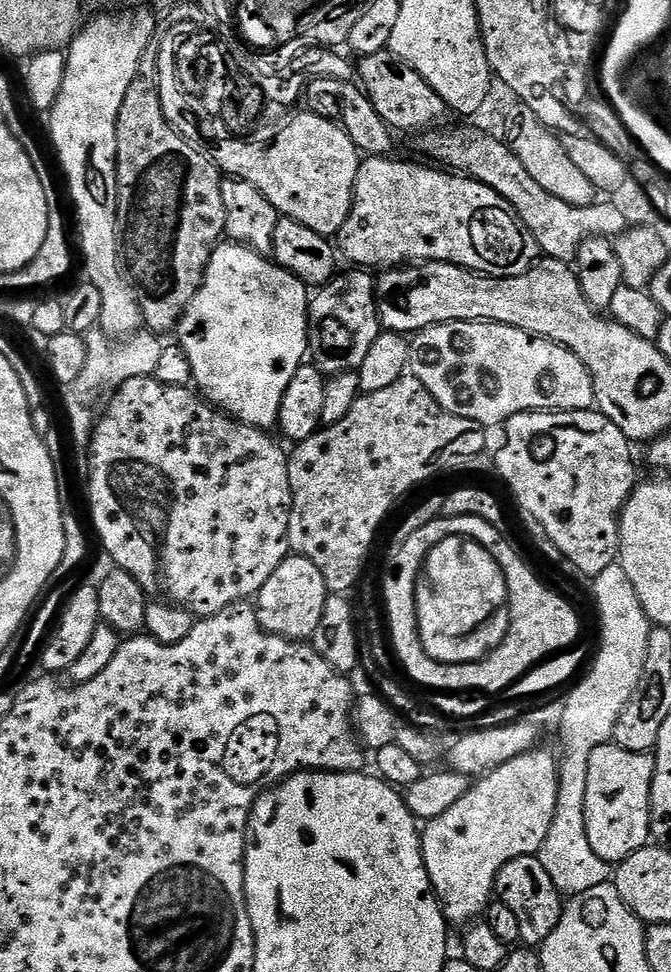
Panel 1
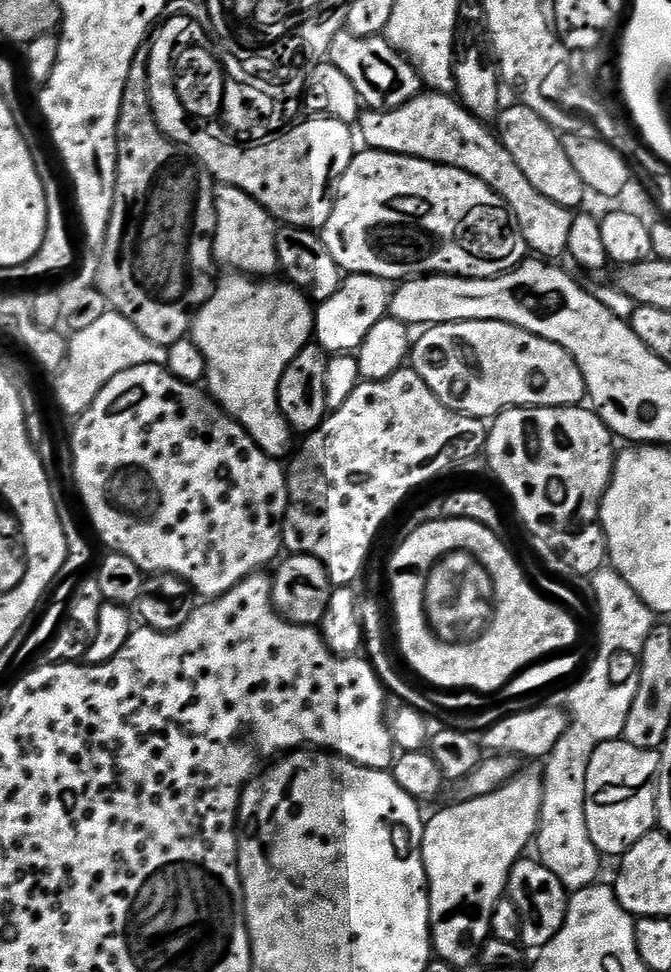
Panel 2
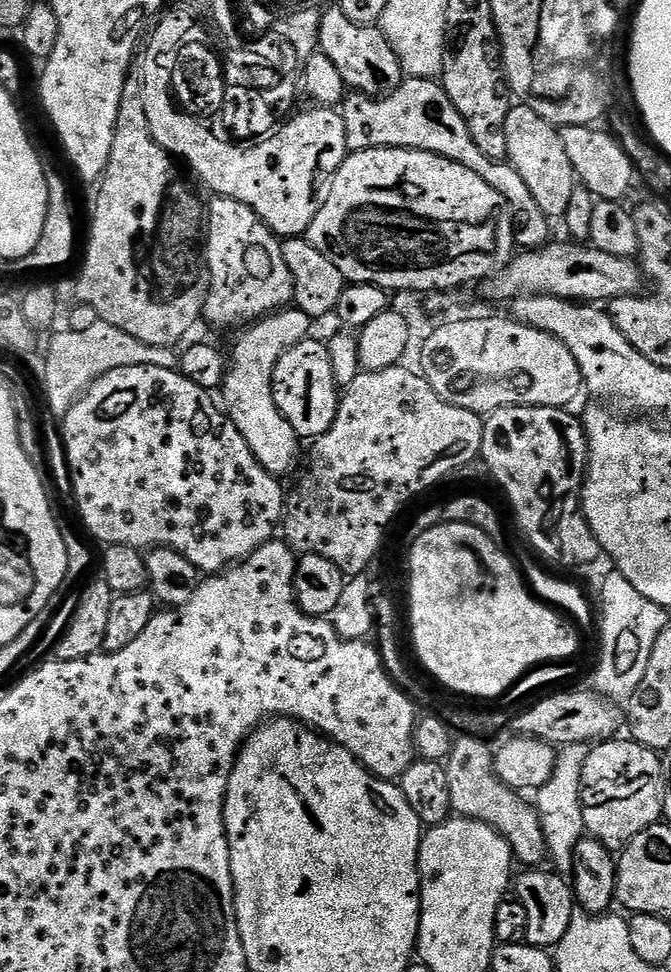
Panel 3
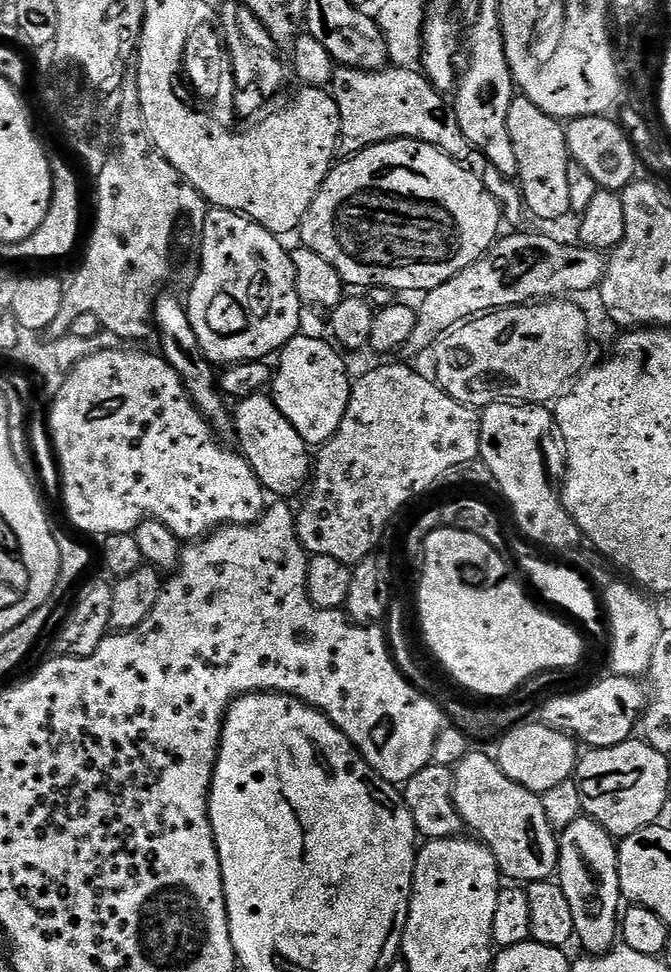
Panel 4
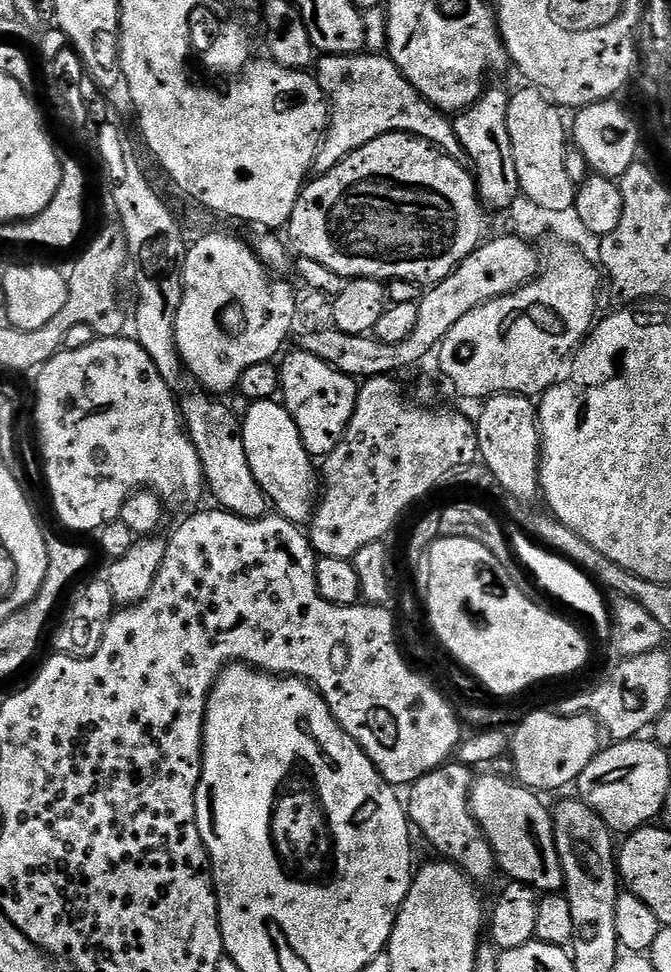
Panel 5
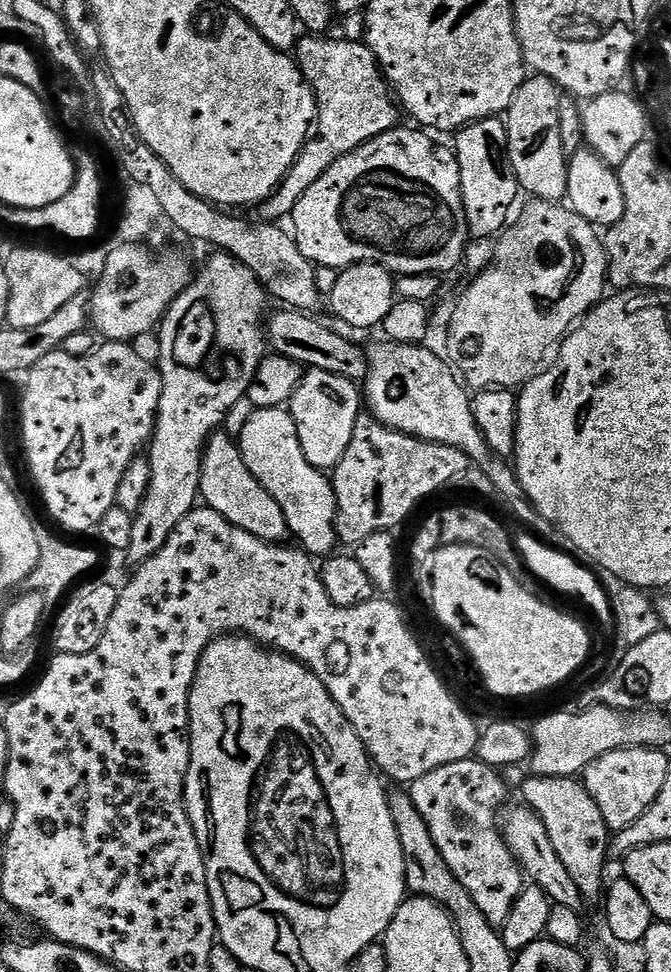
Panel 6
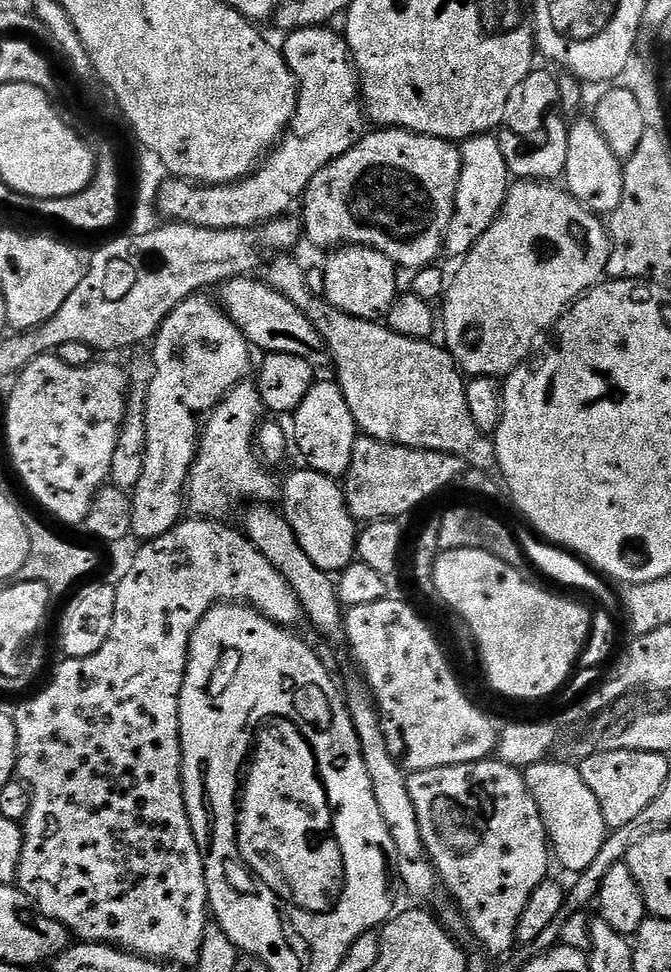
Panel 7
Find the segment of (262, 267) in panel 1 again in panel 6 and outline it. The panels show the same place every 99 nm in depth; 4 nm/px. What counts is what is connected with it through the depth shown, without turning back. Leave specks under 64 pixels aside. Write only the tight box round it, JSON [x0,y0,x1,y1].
[238,407,337,558]

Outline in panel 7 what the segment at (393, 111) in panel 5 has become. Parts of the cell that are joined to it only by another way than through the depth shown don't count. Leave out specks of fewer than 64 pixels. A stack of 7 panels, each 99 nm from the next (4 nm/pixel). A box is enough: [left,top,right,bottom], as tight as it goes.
[158,26,366,228]

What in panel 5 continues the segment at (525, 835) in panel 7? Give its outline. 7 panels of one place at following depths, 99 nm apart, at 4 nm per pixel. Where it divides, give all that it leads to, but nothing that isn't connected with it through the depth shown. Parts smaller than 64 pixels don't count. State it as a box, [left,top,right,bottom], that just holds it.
[406,762,498,882]

